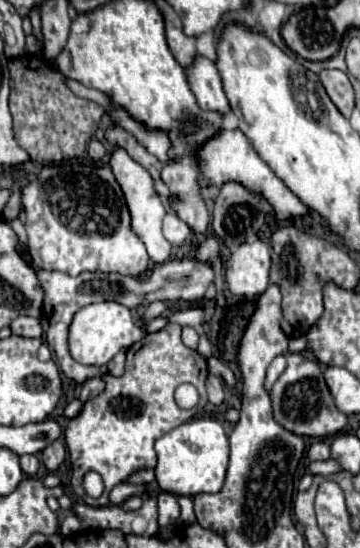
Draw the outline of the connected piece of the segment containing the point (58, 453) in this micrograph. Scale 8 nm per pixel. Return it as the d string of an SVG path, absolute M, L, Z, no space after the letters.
M61 441L47 445L41 453L41 461L49 471L55 471L65 461L65 445Z

